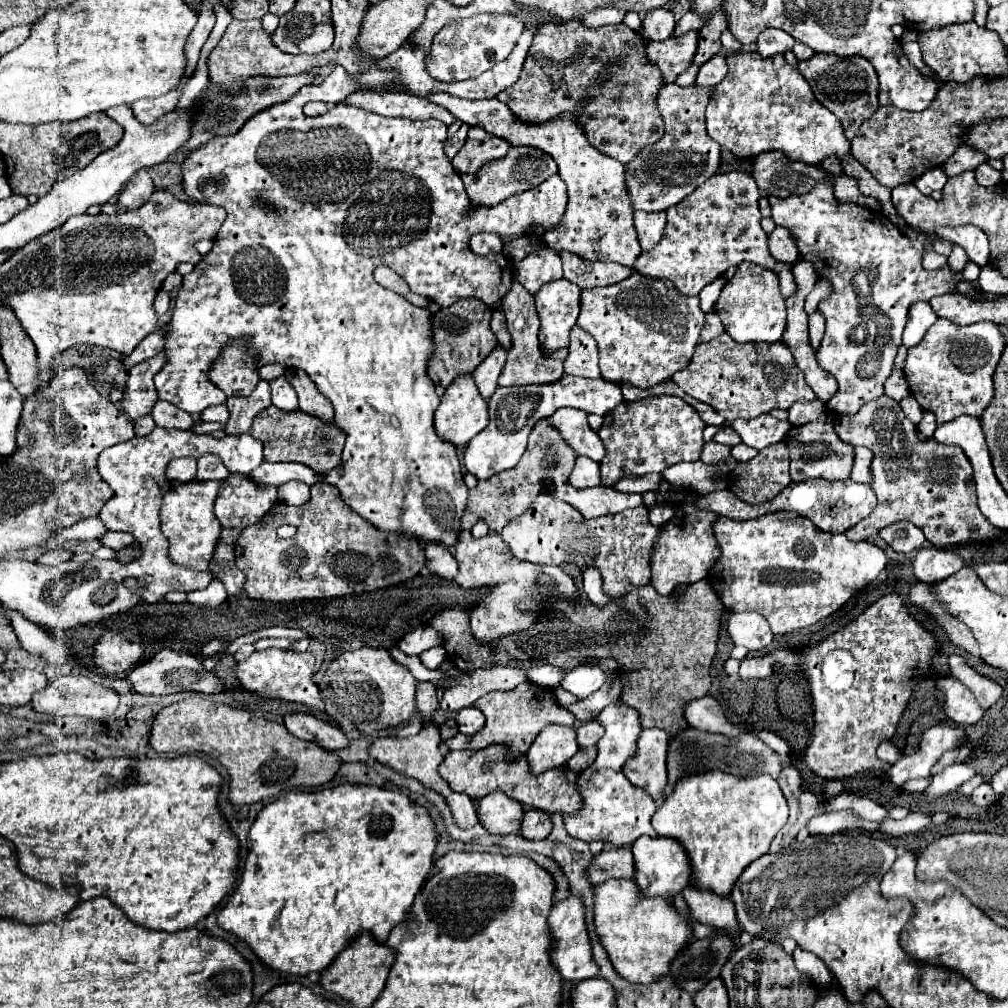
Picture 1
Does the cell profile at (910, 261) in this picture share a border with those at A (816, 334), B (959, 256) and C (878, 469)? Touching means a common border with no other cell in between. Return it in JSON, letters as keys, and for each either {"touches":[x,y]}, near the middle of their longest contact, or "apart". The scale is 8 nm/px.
{"A":{"touches":[824,328]},"B":{"touches":[953,269]},"C":{"touches":[860,408]}}

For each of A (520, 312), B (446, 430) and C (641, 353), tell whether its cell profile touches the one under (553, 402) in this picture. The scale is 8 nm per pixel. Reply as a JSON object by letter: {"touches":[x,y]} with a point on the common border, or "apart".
{"A":{"touches":[531,384]},"B":{"touches":[485,427]},"C":{"touches":[609,381]}}

